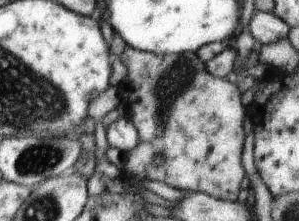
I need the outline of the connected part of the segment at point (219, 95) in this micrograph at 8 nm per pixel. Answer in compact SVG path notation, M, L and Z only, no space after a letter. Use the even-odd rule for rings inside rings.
M114 31L113 42L109 44L113 57L119 58L126 66L127 76L121 83L118 94L125 106L126 115L140 133L137 147L125 153L126 164L124 178L135 188L143 188L141 180L163 181L181 192L203 192L214 198L235 201L239 193L239 185L243 179L241 167L241 143L245 111L239 103L239 91L235 84L227 83L225 78L210 74L207 66L196 56L196 52L182 54L156 54L131 47ZM162 154L162 161L157 163L155 157Z

